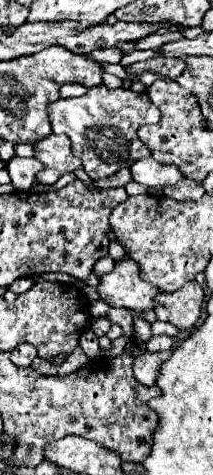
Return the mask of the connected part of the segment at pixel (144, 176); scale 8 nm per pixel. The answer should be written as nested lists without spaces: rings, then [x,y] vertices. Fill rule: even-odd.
[[[143,158],[131,166],[131,174],[135,182],[141,182],[149,188],[163,188],[163,186],[173,186],[179,180],[183,180],[183,172],[175,168],[173,164],[159,164],[157,160]]]

